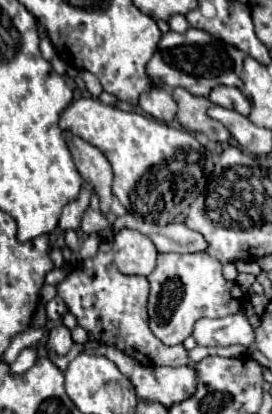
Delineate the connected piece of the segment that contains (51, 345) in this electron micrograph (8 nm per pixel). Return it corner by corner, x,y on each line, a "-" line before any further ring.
58,323
58,325
54,325
50,329
50,333
48,333
48,349
56,351
58,355
64,355
64,353
68,353
68,349
72,345
74,345
74,341
70,337
70,331
62,323

